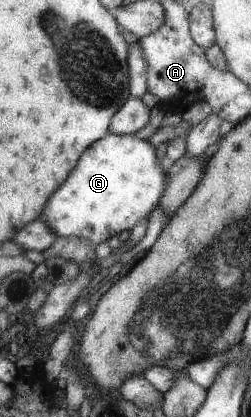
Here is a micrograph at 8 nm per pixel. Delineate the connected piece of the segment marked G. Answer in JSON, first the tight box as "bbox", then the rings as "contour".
{"bbox":[39,133,167,246],"contour":[[[106,133],[83,150],[75,167],[69,171],[67,179],[53,191],[53,195],[49,195],[39,219],[49,227],[49,231],[53,231],[53,235],[57,235],[57,238],[77,237],[95,246],[122,231],[131,230],[157,207],[161,191],[165,189],[167,171],[157,158],[155,148],[134,134]]]}

